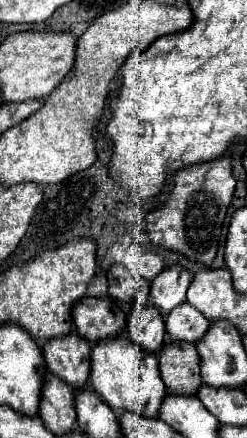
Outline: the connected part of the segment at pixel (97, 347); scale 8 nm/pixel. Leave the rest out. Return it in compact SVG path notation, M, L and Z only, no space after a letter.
M117 335L103 339L93 345L91 351L91 385L101 395L101 399L113 411L135 411L147 417L157 417L161 401L165 397L165 383L159 375L157 355L143 351L133 339Z

